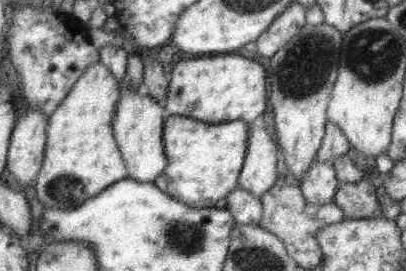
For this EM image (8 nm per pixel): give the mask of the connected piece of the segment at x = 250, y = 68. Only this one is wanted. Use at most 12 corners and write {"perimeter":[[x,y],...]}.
{"perimeter":[[241,55],[179,61],[165,118],[205,124],[267,109],[265,69]]}

